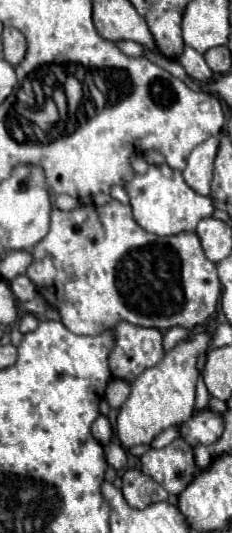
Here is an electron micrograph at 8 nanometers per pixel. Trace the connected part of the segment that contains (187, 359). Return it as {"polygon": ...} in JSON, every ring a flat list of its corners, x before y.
{"polygon":[[198,325,194,327,194,337,190,341,182,341,182,345,176,345,164,355,158,365,146,369,142,375,136,377,136,381,132,381,130,397,120,407,120,413,116,417,116,433,124,449,130,449,134,445,148,445,160,431,172,425,180,425,192,415,194,391,198,381,196,359,200,353,208,351,208,343,210,335,202,325]]}

